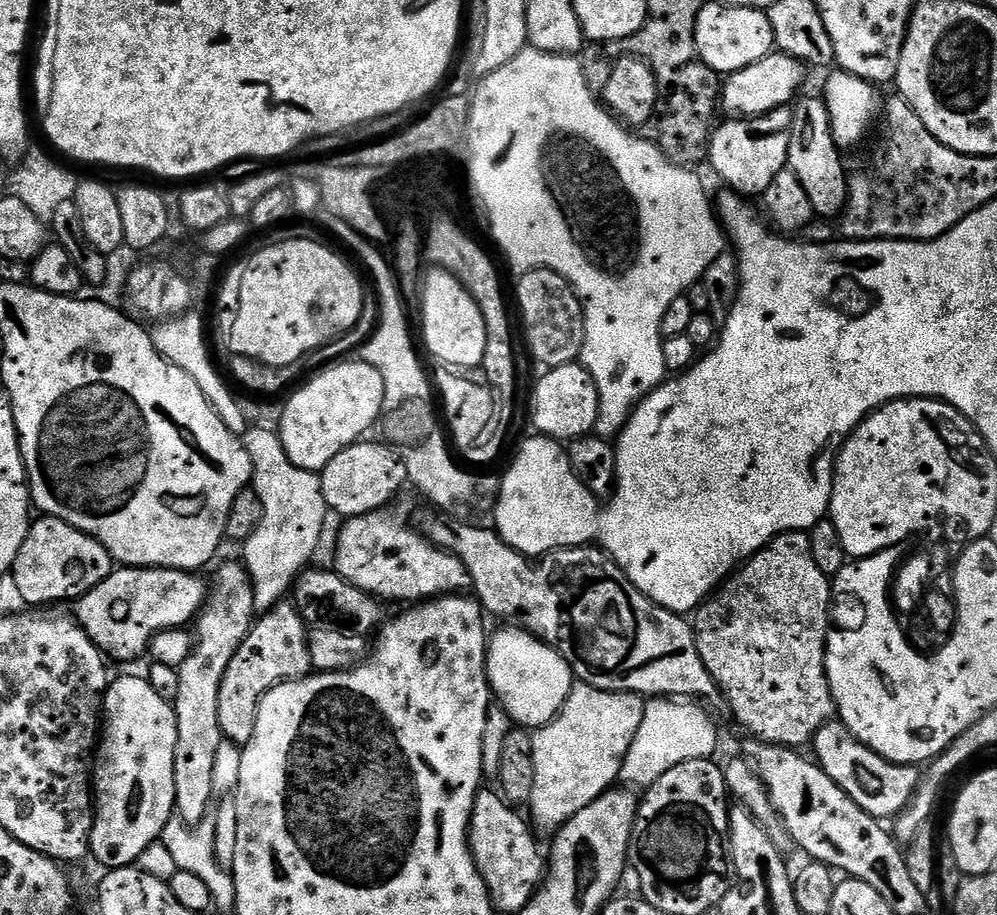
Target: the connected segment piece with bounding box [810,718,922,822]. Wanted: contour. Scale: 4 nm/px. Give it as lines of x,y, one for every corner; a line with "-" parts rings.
833,718
827,724
823,724
818,730
818,734
812,739
810,745
811,751
816,751
814,755
815,763
819,764
822,771
836,783
846,794
850,794
850,798
854,798
854,802
858,802
858,806
862,806
862,810
866,814
876,817
881,822
891,821
902,809
912,800
912,795
916,793
916,788
920,784
922,775
919,767
911,764
895,764
886,758
882,758
874,750
870,750
861,740
839,719

